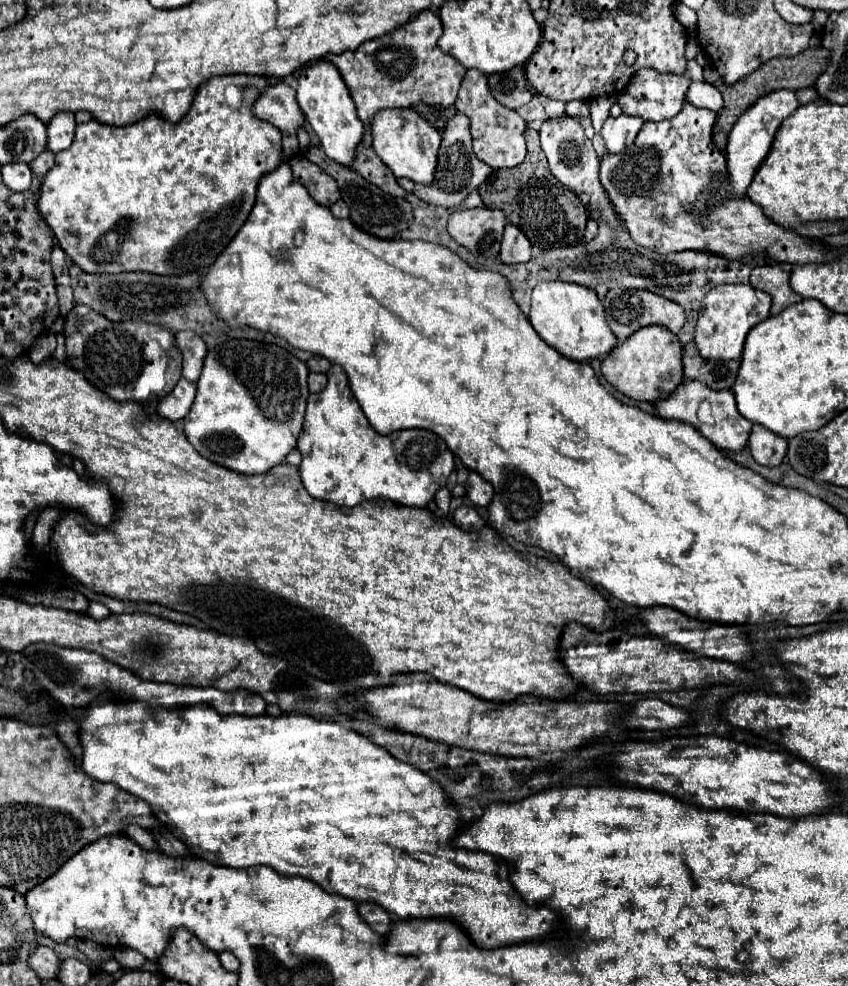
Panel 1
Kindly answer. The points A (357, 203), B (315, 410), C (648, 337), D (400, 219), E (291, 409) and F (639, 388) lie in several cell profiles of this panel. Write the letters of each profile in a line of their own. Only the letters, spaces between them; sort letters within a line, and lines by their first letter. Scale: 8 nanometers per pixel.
A D
B
C F
E

